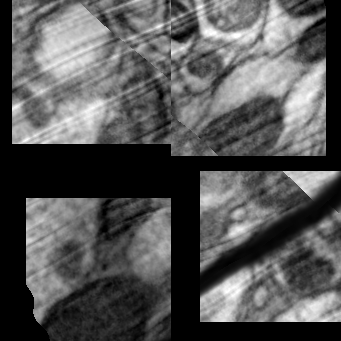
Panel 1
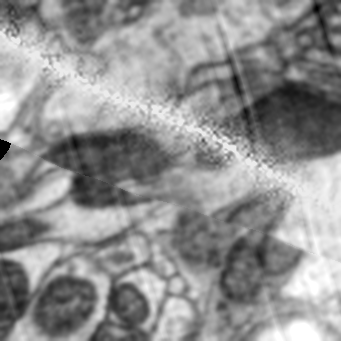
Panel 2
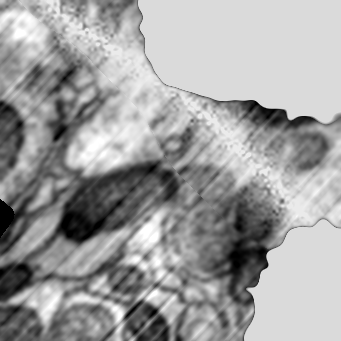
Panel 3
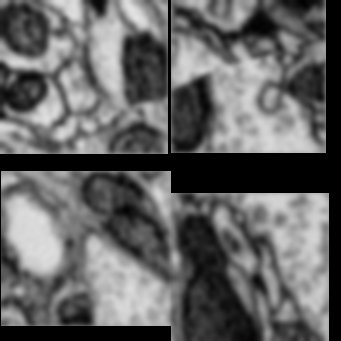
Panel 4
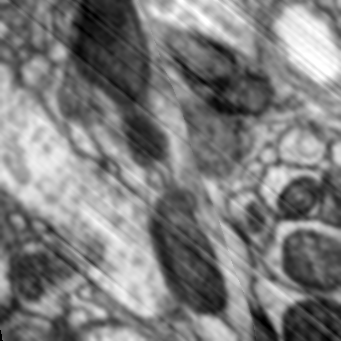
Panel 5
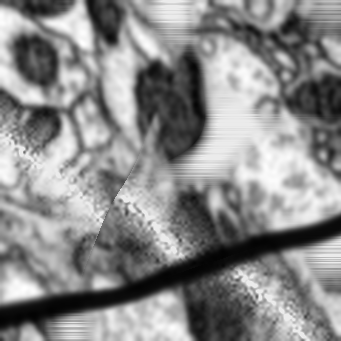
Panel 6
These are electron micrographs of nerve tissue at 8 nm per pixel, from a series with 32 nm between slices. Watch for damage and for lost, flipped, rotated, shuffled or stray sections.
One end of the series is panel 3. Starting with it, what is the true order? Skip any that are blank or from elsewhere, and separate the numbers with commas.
3, 1, 5, 2, 4, 6

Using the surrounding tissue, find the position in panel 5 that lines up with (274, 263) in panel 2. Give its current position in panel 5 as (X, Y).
(224, 66)

